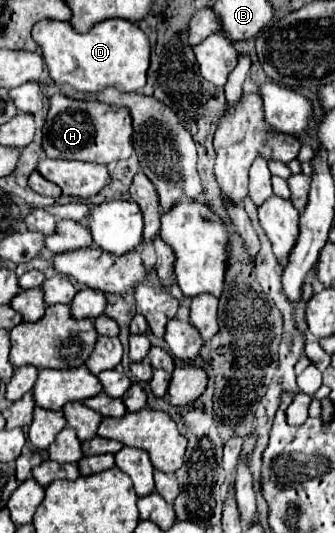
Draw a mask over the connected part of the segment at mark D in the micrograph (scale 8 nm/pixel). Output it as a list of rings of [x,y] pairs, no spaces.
[[[107,19],[89,33],[77,33],[69,21],[39,21],[33,39],[41,45],[49,75],[57,83],[69,83],[81,93],[101,93],[107,87],[119,91],[141,91],[147,81],[151,45],[147,35],[127,19]]]

